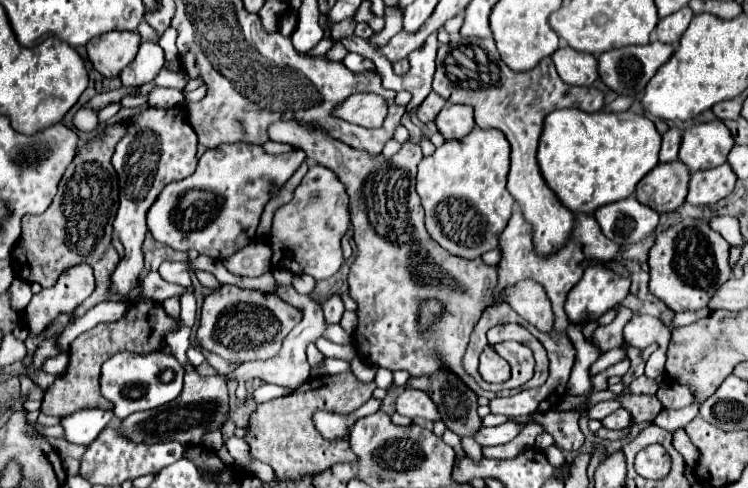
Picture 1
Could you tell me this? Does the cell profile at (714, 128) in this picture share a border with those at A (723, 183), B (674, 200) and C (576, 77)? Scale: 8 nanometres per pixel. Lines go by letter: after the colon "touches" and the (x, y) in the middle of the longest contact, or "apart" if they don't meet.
A: touches (708, 168)
B: touches (685, 164)
C: apart

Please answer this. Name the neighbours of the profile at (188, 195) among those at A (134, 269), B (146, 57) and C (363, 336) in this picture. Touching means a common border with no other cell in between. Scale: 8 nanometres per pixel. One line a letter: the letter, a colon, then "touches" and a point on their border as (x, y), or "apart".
A: touches (162, 189)
B: apart
C: touches (302, 151)

